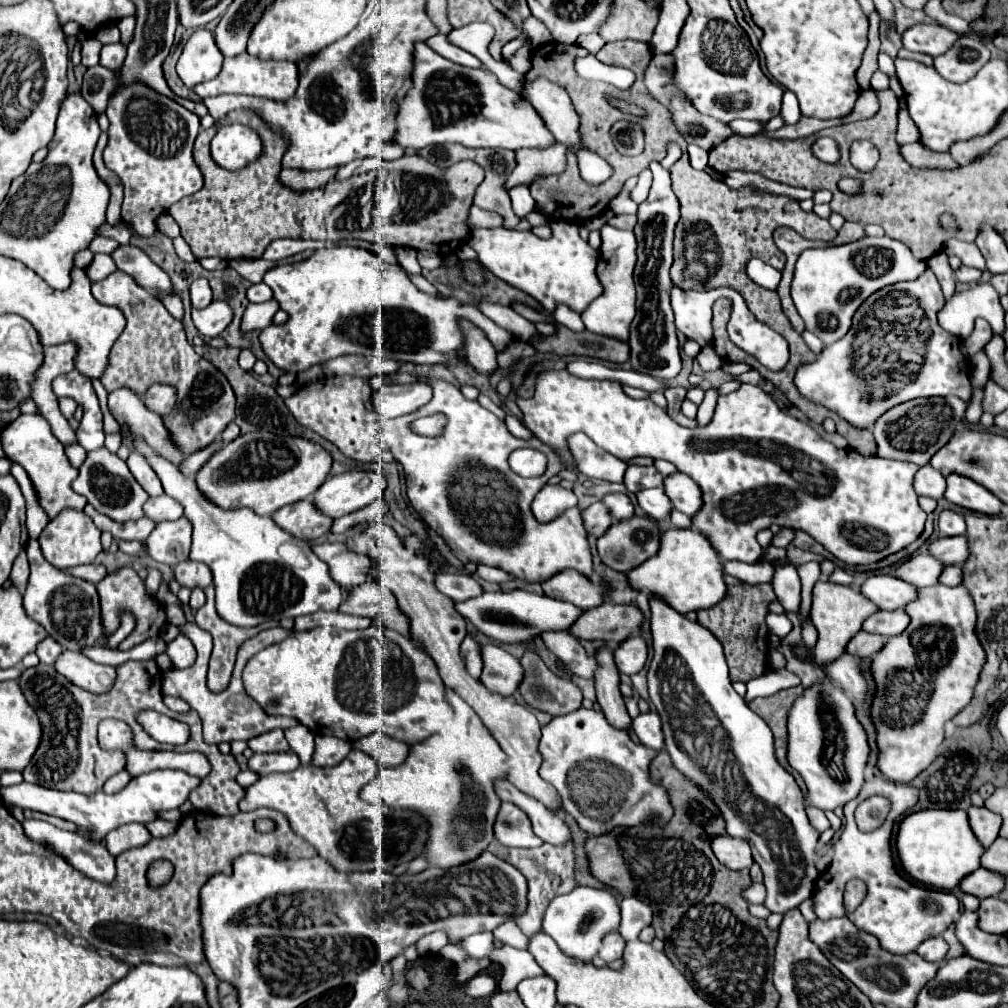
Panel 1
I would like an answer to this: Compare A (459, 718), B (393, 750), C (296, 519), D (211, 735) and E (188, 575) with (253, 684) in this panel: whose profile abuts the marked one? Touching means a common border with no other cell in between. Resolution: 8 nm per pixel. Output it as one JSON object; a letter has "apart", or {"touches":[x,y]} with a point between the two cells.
{"A":{"touches":[448,705]},"B":{"touches":[385,734]},"C":"apart","D":{"touches":[253,697]},"E":"apart"}

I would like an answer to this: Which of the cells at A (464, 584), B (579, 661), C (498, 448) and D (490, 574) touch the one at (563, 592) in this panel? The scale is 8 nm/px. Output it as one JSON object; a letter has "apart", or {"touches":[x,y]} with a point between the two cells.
{"A":"apart","B":"apart","C":{"touches":[568,568]},"D":"apart"}

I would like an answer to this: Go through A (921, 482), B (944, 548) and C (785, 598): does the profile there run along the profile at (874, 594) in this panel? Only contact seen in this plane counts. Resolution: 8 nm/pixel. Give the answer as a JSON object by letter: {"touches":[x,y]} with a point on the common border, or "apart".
{"A":"apart","B":"apart","C":"apart"}

